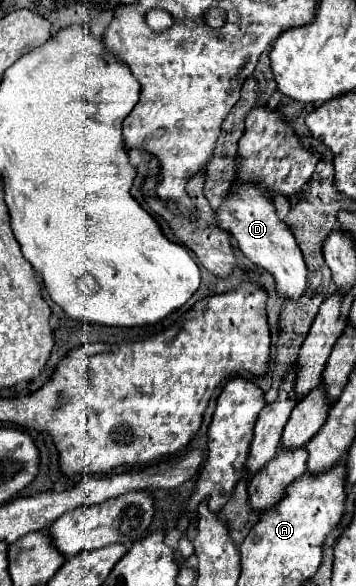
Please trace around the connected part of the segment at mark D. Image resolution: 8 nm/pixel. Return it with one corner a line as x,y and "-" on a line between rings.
242,183
226,197
222,207
216,211
218,213
218,223
222,229
230,231
232,237
238,241
240,251
258,267
264,267
272,273
276,281
276,291
278,297
282,299
292,299
298,301
306,289
306,263
304,257
294,241
292,231
288,229
286,223
282,223
276,217
274,203
268,193
264,193
258,185
254,183

